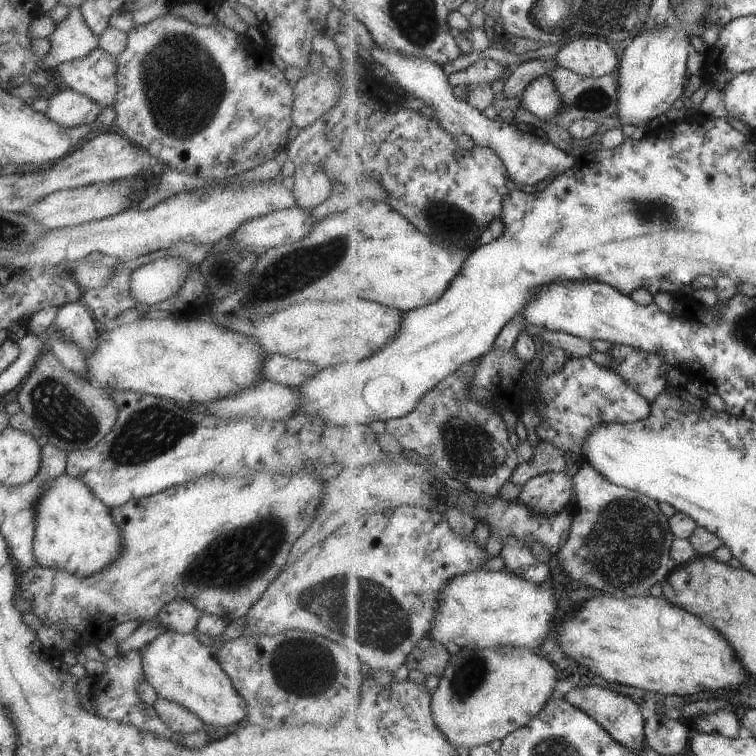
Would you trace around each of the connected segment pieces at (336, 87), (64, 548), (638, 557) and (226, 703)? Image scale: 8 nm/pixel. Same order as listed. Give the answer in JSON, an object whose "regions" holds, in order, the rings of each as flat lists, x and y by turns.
{"regions":[[[331,65,319,74,303,75,292,89,292,125,301,129,321,118,337,104,341,86,332,76]],[[59,474,43,484,35,504,33,558,43,568,65,570,75,576,91,576,115,562,121,554,121,534,110,510,76,477]],[[586,461,575,473,573,482,578,503,572,509,570,541,559,550,558,561,565,566,571,578,587,582,587,586,595,586,595,590,603,590,606,595,650,595,651,590,655,590,655,586,659,586,677,566,671,557,676,537,671,530,670,518,661,512,654,499,610,482,597,466]],[[165,630,149,644,145,644,140,652,145,681,159,698,183,706,183,709,195,714,204,726,229,729,231,725,238,727,244,723,247,714,246,703,220,668,217,650,201,644,196,634]]]}

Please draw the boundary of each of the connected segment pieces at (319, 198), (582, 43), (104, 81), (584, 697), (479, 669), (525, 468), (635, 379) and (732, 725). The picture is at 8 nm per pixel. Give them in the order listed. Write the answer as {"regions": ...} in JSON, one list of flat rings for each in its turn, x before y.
{"regions":[[[301,164,295,167,292,194,294,205,311,211,332,195,333,186,325,170,317,164]],[[601,37,579,38,566,44,556,55,557,63,587,77,603,77,620,66,617,52]],[[97,47,83,58,59,64,54,74,62,87,87,96,101,108,112,108,117,93,115,64,115,56]],[[598,685,574,687,565,695,565,698,573,706,577,706,593,716,604,730,607,730,617,742,627,746,629,750,641,752,647,748,647,736,645,735,647,717,642,712,642,707,633,698]],[[493,646,492,648,463,648,451,656,440,683,433,693,432,710,435,724,443,730,455,748,473,749,488,745,493,740,503,741,509,734,530,724,538,715,546,712,549,697,559,682,555,666,536,654,533,649,523,647]],[[539,439,534,449,534,457,531,460,521,461,509,482,523,486,539,474,549,471,565,472,567,462,564,455,553,442,543,442]],[[615,345,610,355,615,359,615,364,611,366,613,370,617,370,627,382,631,382,631,388,635,386,635,391,643,394,649,402,653,403,659,394,663,394,670,386,667,382,666,374,672,366,665,364,665,360,659,354,651,354,651,352,643,352,643,350,635,350,631,346]],[[726,706,713,713,703,714,693,721,692,727,700,732,721,734,729,738,739,738,739,728,742,722,737,718,734,706]]]}

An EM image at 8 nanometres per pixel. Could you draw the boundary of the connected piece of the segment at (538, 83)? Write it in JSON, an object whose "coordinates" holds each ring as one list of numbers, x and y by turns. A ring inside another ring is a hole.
{"coordinates":[[550,76,535,78,522,94,521,105,541,120,557,118,559,110,563,108,563,98,553,85]]}

